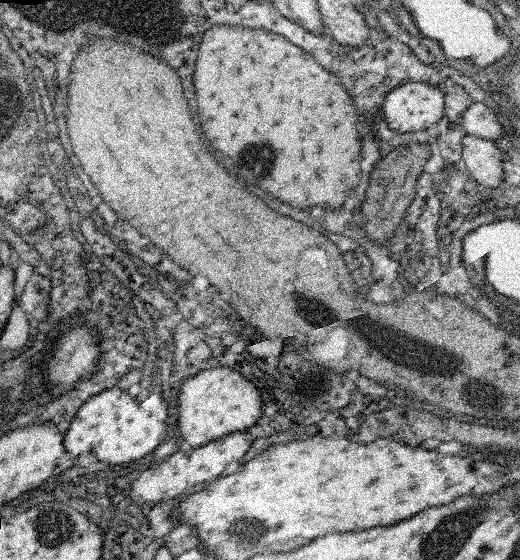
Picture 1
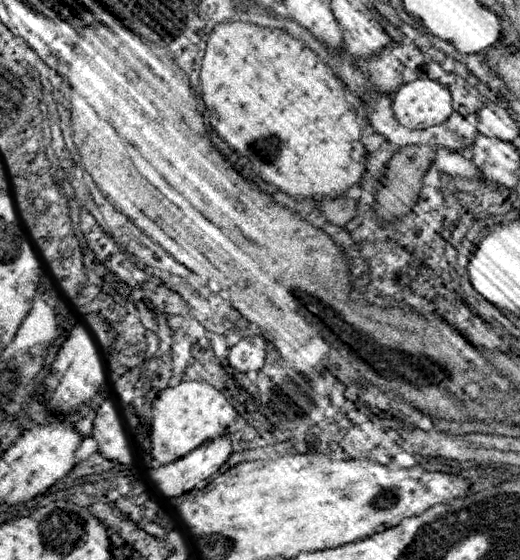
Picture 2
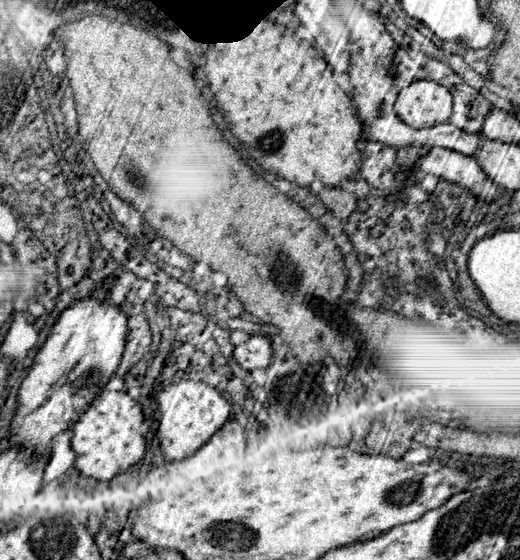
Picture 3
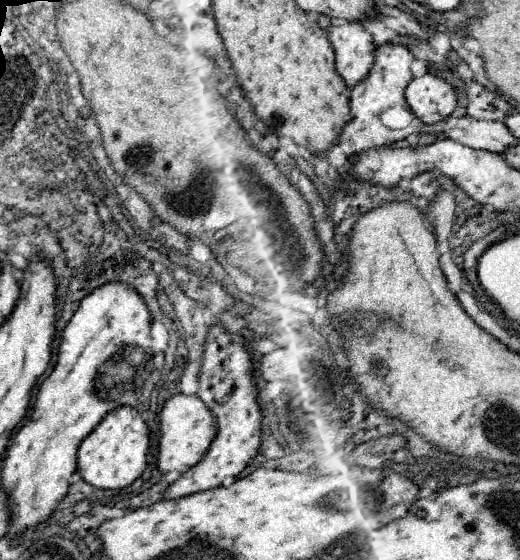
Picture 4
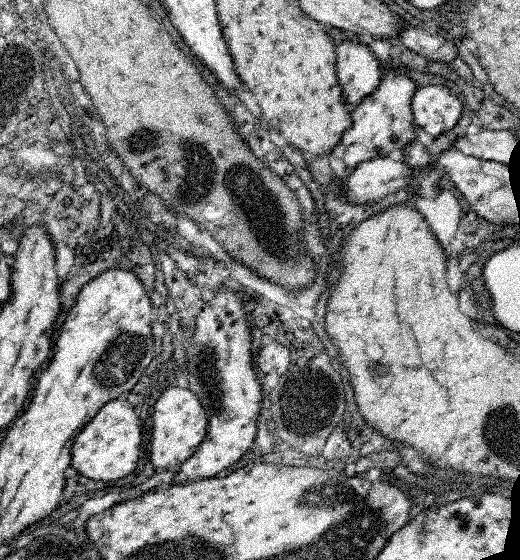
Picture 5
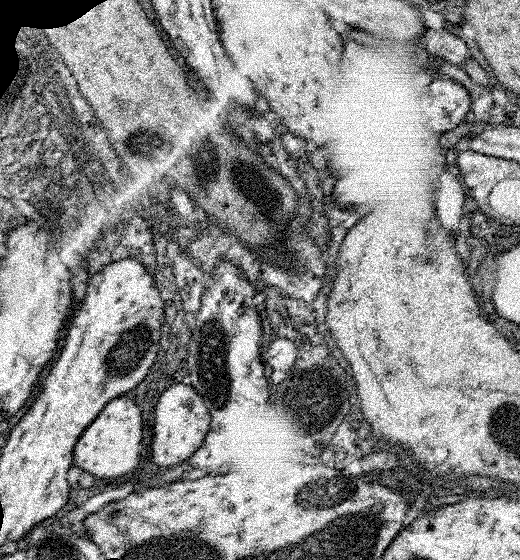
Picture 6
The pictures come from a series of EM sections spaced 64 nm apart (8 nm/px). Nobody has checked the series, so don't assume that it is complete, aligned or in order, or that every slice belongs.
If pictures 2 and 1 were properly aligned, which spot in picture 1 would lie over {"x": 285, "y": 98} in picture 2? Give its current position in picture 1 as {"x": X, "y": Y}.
{"x": 282, "y": 101}

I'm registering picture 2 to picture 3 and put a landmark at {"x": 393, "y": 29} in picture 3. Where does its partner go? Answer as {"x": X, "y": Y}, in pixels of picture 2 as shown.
{"x": 395, "y": 30}

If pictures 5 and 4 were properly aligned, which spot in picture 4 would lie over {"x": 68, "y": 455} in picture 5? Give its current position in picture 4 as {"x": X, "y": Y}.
{"x": 71, "y": 464}

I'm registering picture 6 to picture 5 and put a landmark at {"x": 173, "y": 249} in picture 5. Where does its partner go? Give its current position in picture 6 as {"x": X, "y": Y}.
{"x": 178, "y": 244}

